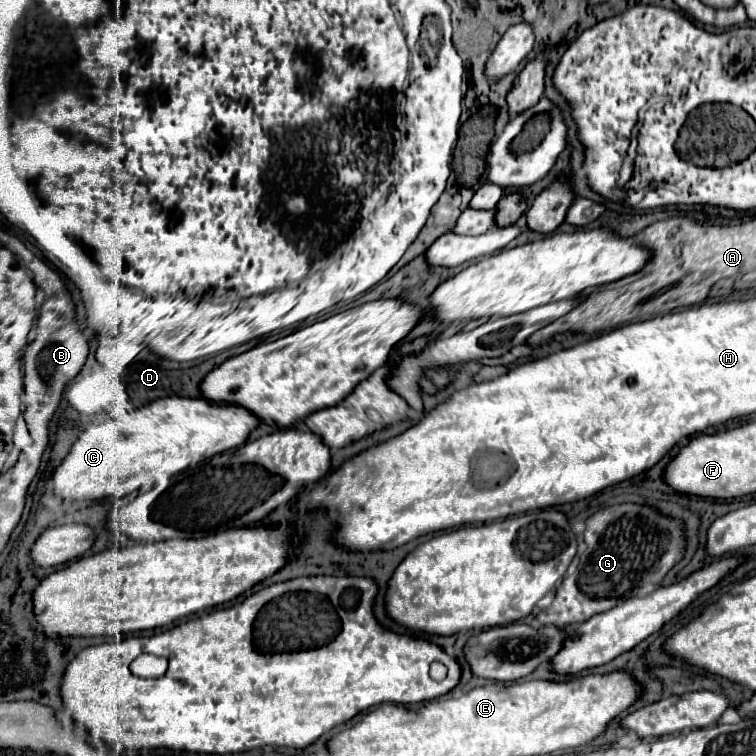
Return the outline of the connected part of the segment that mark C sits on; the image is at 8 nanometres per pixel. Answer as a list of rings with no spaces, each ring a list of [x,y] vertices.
[[[165,396],[149,402],[147,406],[137,408],[125,420],[107,420],[97,426],[87,426],[77,442],[73,444],[71,452],[65,458],[65,466],[61,464],[53,474],[53,490],[57,496],[67,500],[97,500],[105,496],[123,498],[131,492],[143,490],[155,484],[161,476],[173,476],[183,470],[196,468],[199,462],[227,452],[231,448],[239,448],[247,442],[249,434],[261,422],[253,412],[243,406],[207,400],[207,398],[187,398],[187,396]]]

